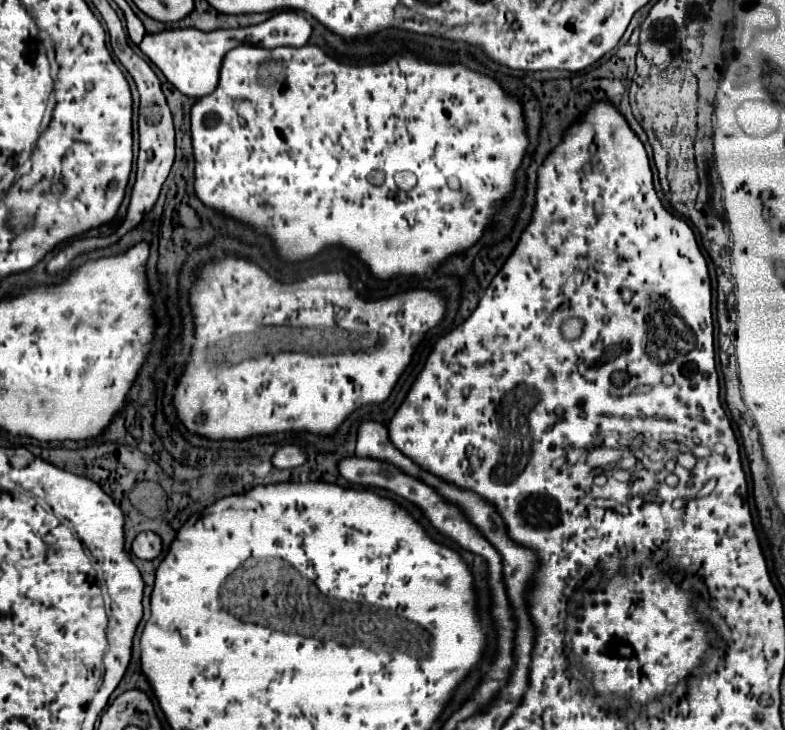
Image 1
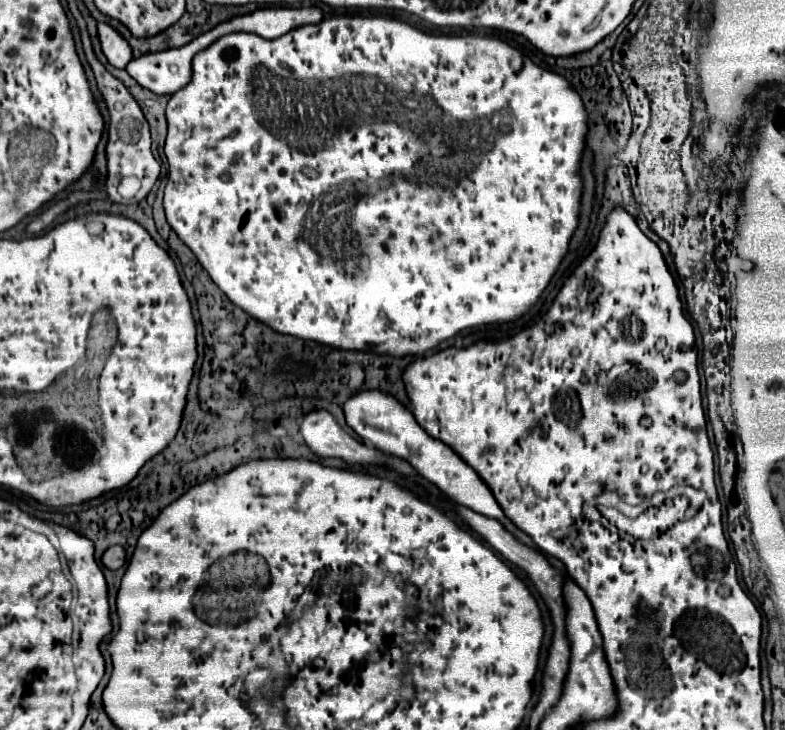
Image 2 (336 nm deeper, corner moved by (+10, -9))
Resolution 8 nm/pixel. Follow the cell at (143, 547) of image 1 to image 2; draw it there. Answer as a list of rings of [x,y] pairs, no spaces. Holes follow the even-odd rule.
[[[110,546],[104,554],[102,554],[102,564],[110,570],[118,570],[122,568],[126,562],[126,552],[122,546]]]

